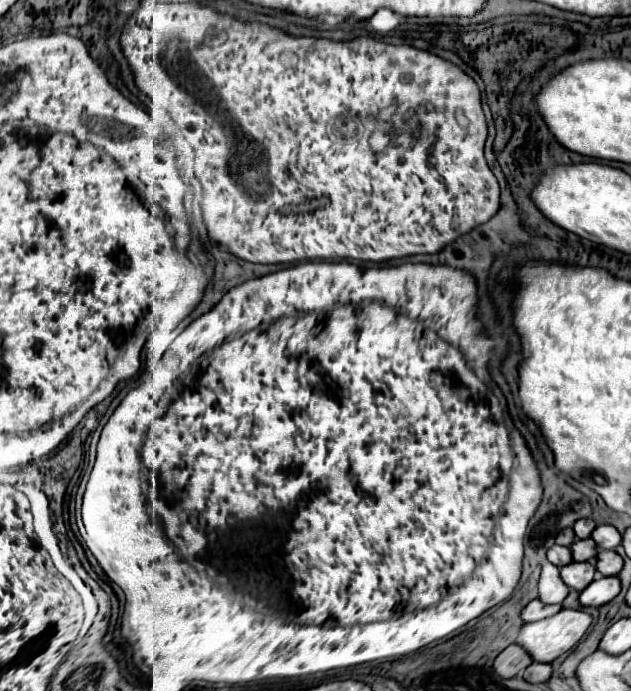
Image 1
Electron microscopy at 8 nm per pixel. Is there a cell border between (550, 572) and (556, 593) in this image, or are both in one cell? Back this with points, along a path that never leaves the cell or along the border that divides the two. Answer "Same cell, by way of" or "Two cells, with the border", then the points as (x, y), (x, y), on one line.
Same cell, by way of (550, 583)

